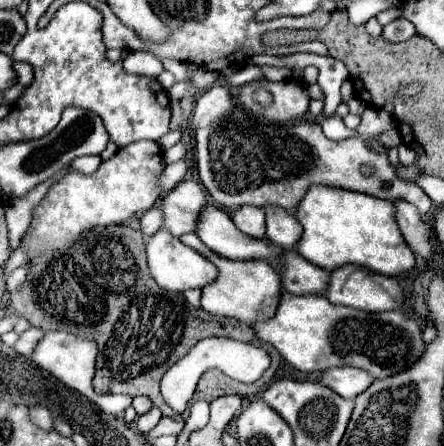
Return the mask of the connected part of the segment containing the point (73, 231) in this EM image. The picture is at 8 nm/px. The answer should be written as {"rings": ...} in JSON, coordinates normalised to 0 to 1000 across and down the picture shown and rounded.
{"rings":[[[318,314],[268,332],[268,341],[227,363],[209,390],[151,386],[137,404],[115,413],[101,444],[74,466],[70,507],[43,547],[61,574],[61,592],[110,561],[160,556],[191,516],[277,502],[309,475],[345,466],[358,444],[358,395],[367,377],[367,341],[354,318]]]}

